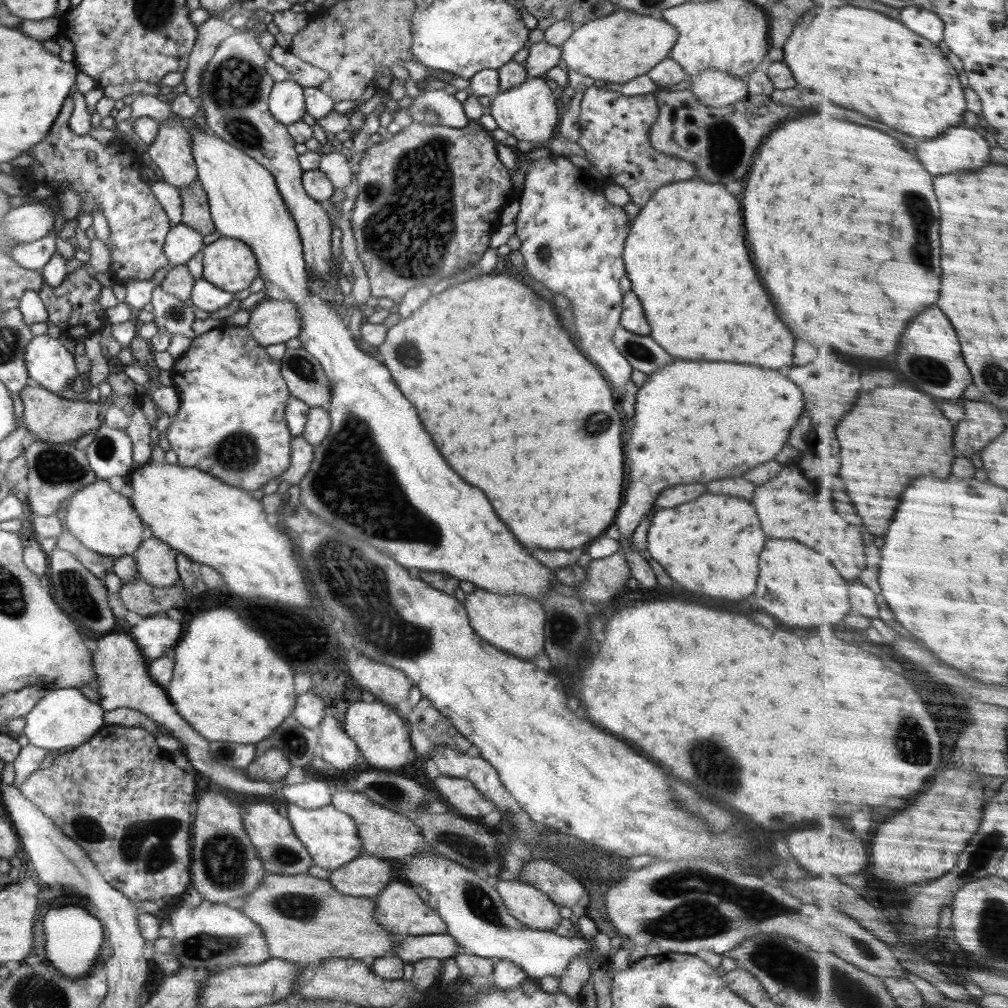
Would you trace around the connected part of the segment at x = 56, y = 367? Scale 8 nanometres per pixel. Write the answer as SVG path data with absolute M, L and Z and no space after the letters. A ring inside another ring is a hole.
M47 334L32 337L25 348L24 360L28 376L50 392L57 393L79 384L80 373L74 355Z

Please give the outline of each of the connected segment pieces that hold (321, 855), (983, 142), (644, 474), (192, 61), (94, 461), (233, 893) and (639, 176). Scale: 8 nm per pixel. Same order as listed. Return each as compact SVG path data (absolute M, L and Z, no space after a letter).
M288 804L287 808L288 820L291 822L296 836L313 858L313 864L317 864L324 870L332 871L364 854L363 842L358 836L356 824L348 814L338 810L334 805L327 804L322 808L306 809Z
M973 127L952 128L948 134L920 144L920 158L934 178L962 170L982 170L992 162L990 142Z
M672 362L664 368L660 368L656 374L648 376L648 380L642 384L642 388L638 390L638 396L636 396L636 416L634 416L634 428L632 428L632 434L630 434L630 442L628 442L628 456L632 460L632 468L630 468L630 482L628 490L626 490L626 496L624 496L624 502L620 506L620 512L618 512L618 518L616 518L616 526L618 526L618 532L621 534L621 538L624 536L631 536L635 529L642 522L644 514L652 508L656 500L656 496L668 488L668 486L676 486L676 484L682 484L682 482L700 482L700 484L706 484L706 482L712 482L712 480L720 480L720 478L730 478L730 476L742 476L746 470L758 466L758 464L764 464L768 460L774 460L774 456L782 450L782 446L787 444L788 435L792 428L796 426L798 419L803 413L805 408L805 402L803 399L803 392L786 376L774 372L774 370L766 370L766 368L758 368L758 366L742 366L742 364L732 364L732 362Z
M210 15L202 24L197 26L198 40L190 54L183 83L186 85L186 94L197 102L197 114L190 119L191 124L196 124L199 129L212 133L206 123L206 113L202 109L202 74L214 56L218 46L224 39L232 34L237 34L230 23L224 21L220 15Z
M106 423L101 424L94 433L94 440L84 450L92 472L96 473L98 479L127 477L134 470L131 438L123 430L110 428Z
M206 792L193 805L191 827L192 885L204 900L228 905L235 909L243 906L242 898L256 890L266 873L256 849L243 828L242 811L222 794Z
M593 84L584 92L578 117L580 138L577 143L586 152L586 158L594 164L595 171L602 173L601 180L618 184L630 195L638 207L644 206L654 190L664 184L696 178L696 168L681 158L658 152L649 141L651 126L659 115L656 94L623 96L619 91L610 91L602 84Z

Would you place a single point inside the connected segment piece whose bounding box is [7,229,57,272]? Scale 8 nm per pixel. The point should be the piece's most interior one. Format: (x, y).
(33, 256)

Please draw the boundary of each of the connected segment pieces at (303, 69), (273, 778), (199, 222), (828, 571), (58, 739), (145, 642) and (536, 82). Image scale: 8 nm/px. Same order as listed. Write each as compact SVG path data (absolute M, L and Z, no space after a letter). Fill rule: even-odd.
M275 45L270 52L270 58L275 64L282 66L293 80L303 88L317 87L330 78L324 70L303 62L298 56L291 54L288 49Z
M272 748L258 755L243 771L248 778L258 778L260 782L278 782L286 777L291 767L282 750Z
M200 178L188 187L178 189L182 199L182 220L186 226L198 231L203 237L215 231L213 220L209 211L209 200L206 191L202 189Z
M792 539L768 540L760 554L760 576L754 598L760 608L790 626L838 624L852 612L850 581L836 568L832 556L824 556Z
M76 687L48 691L46 696L40 698L38 704L24 716L23 735L28 738L30 745L49 752L66 746L76 748L88 742L105 725L104 711L99 703L88 699Z
M159 614L146 616L138 625L132 626L130 636L147 660L156 660L170 655L182 635L179 622Z
M528 78L524 83L515 86L507 93L498 94L492 98L485 111L495 118L497 128L506 130L518 141L532 142L533 146L537 148L556 136L561 105L559 105L553 90L548 87L546 81L542 78Z

